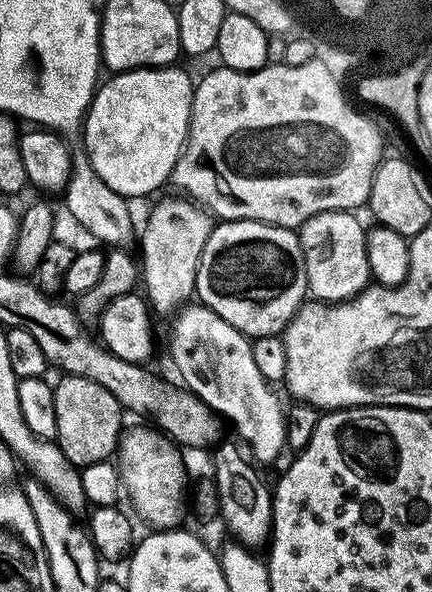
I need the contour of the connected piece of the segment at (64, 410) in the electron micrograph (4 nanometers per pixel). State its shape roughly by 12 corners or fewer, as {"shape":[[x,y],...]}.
{"shape":[[85,377],[55,382],[56,445],[77,469],[113,456],[118,399]]}

